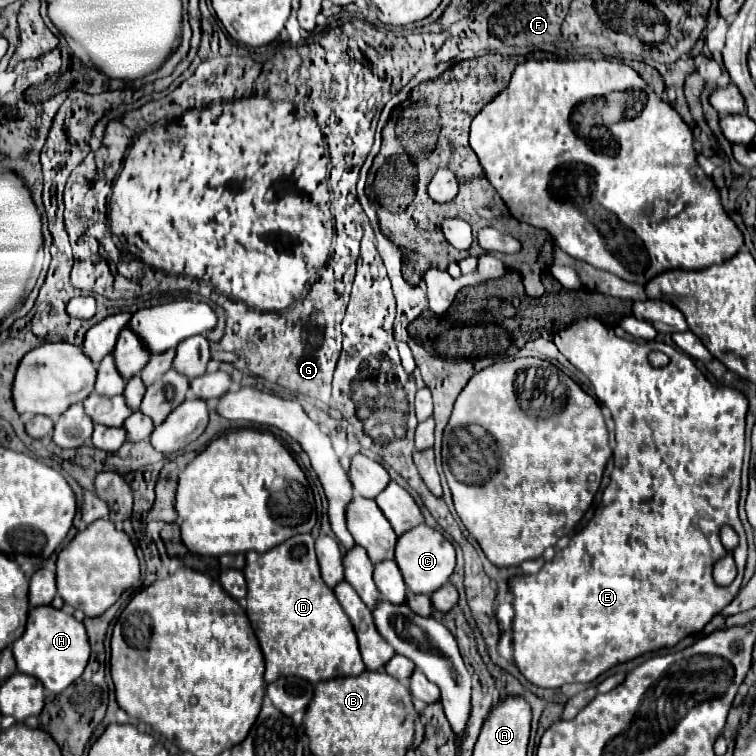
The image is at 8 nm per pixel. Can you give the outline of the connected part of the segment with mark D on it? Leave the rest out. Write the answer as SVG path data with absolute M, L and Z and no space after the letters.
M310 534L292 536L264 554L248 552L242 572L248 586L246 614L264 654L266 684L282 676L296 676L318 684L366 670L354 628L334 592L320 578L314 538Z

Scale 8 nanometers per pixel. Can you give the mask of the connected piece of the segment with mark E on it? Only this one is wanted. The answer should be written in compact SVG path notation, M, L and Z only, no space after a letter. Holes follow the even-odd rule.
M596 318L574 321L574 324L570 324L568 328L560 330L554 336L554 344L592 382L598 400L610 408L612 418L616 422L616 450L614 450L614 472L612 472L608 488L602 494L602 502L596 508L592 522L588 522L580 534L574 534L568 548L560 550L552 562L546 560L546 564L540 568L540 572L508 578L508 590L514 596L514 602L512 602L512 606L514 606L514 620L512 620L514 662L516 662L518 670L522 672L522 676L540 688L560 688L570 682L582 682L582 684L592 682L600 674L604 674L606 670L610 670L622 662L628 662L646 652L670 648L670 646L678 644L684 636L702 630L712 620L712 616L716 616L724 606L728 606L732 602L732 598L740 590L744 566L746 566L746 532L744 532L744 526L740 522L738 513L740 470L742 470L742 456L744 456L744 424L746 424L746 410L748 410L746 396L728 386L726 388L712 386L684 352L678 352L676 348L662 344L662 342L638 344L632 340L618 338L610 326L602 324ZM650 350L662 350L664 354L668 354L670 364L666 368L650 366L650 362L648 362ZM724 524L732 526L740 538L738 546L734 548L734 562L738 568L738 576L730 586L718 586L712 578L714 564L726 556L726 548L720 542L720 528Z

